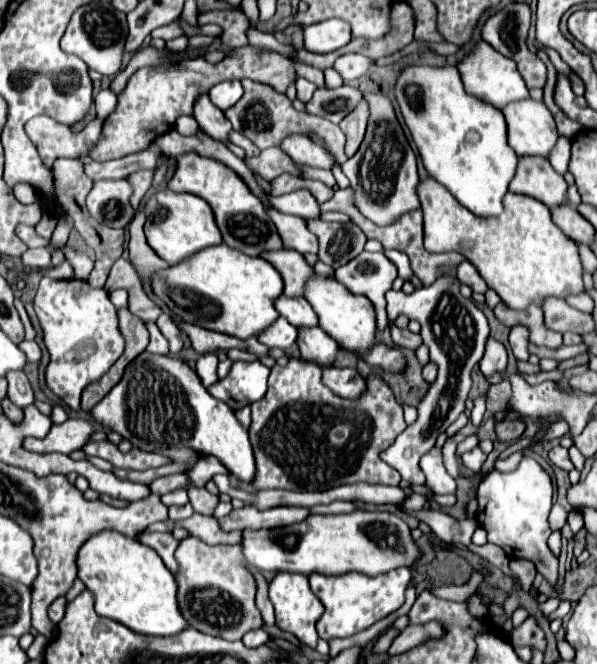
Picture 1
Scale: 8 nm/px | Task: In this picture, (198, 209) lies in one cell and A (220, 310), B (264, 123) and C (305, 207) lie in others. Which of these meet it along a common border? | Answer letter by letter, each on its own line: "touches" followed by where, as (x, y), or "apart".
A: touches (196, 251)
B: apart
C: apart

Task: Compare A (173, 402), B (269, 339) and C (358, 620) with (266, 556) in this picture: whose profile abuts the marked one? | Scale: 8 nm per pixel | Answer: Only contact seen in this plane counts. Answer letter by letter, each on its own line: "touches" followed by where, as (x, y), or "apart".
A: apart
B: apart
C: touches (359, 572)

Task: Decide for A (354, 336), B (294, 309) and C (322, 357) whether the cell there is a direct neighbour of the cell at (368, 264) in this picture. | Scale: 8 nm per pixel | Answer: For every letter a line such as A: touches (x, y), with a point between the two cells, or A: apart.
A: touches (364, 297)
B: apart
C: apart

